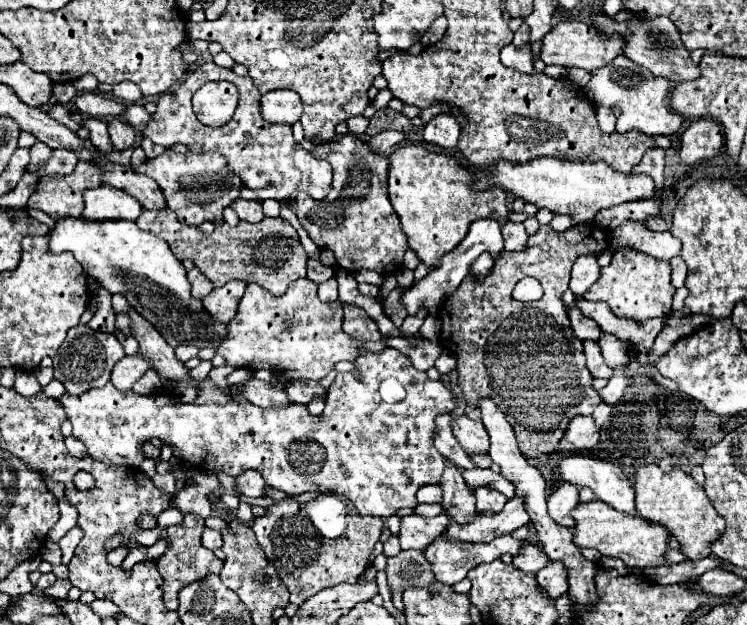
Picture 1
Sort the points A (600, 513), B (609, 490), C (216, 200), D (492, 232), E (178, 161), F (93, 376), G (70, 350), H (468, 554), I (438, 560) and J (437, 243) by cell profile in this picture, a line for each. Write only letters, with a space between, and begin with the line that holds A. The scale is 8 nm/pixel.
A
B
C E
D
F G
H I
J

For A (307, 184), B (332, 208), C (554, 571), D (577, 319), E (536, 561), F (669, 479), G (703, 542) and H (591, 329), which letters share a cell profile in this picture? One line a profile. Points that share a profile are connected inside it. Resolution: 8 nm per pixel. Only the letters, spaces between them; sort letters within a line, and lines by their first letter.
A
B
C
D H
E
F G

